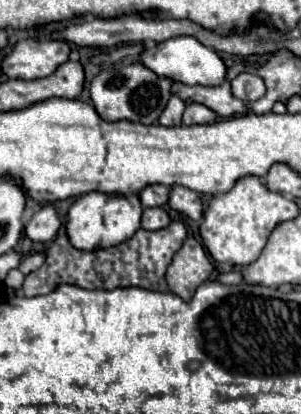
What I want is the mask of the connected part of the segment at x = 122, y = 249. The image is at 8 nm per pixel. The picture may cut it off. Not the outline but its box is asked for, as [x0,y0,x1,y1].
[23,222,187,296]

